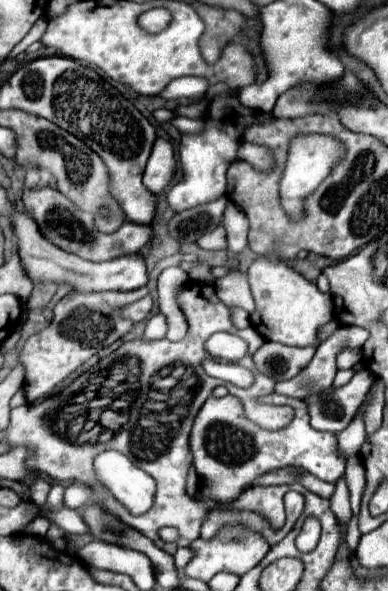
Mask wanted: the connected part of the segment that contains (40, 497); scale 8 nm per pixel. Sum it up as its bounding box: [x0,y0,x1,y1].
[31,478,51,506]

